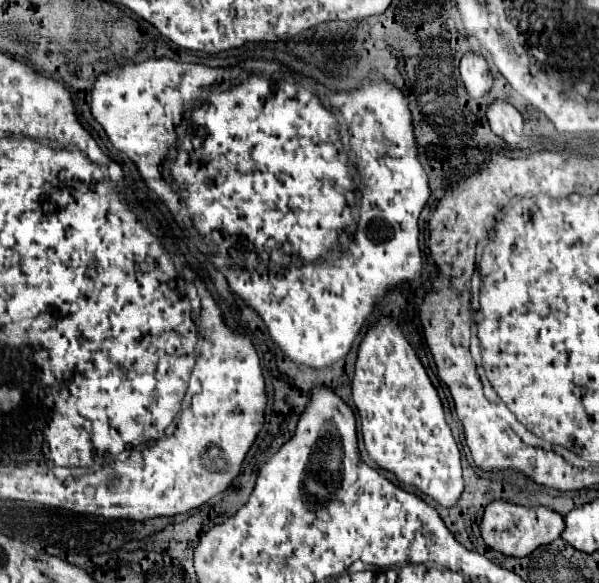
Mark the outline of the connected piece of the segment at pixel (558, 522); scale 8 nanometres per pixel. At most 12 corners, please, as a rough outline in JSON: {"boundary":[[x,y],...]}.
{"boundary":[[492,501],[484,543],[526,557],[556,541],[564,519],[546,507]]}

